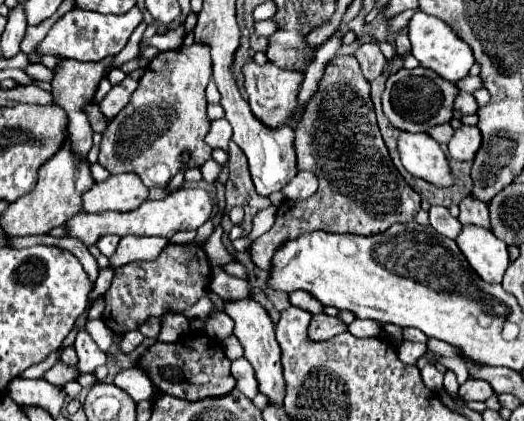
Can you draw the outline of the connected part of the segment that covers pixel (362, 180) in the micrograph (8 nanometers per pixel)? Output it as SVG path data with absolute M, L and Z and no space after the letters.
M340 56L326 66L318 92L306 106L300 124L296 128L296 154L298 154L298 168L312 170L320 180L320 188L316 190L314 196L302 202L282 204L276 212L274 226L252 242L252 262L262 270L270 270L270 260L282 242L292 240L300 234L324 230L324 232L350 232L350 234L368 236L384 232L388 230L388 226L396 222L408 222L420 210L420 196L408 186L408 182L402 178L402 174L396 170L396 166L388 156L388 150L376 126L374 104L370 98L370 84L364 80L356 58Z

